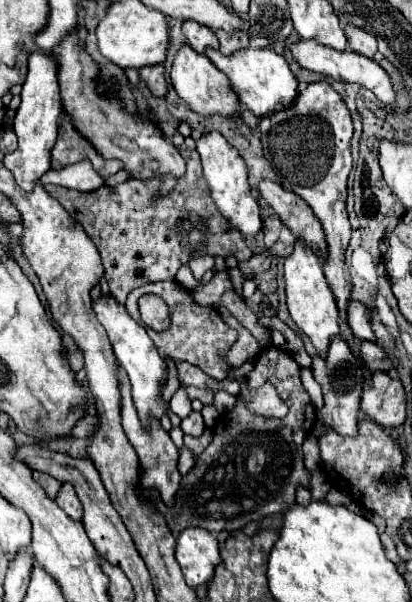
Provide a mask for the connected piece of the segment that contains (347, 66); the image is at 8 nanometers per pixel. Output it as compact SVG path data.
M299 41L291 47L291 57L305 69L309 71L317 71L317 73L323 73L327 77L333 77L335 81L345 81L345 83L357 83L369 91L375 93L377 99L381 99L383 105L391 105L395 103L395 89L393 89L393 83L391 83L391 77L389 73L379 65L375 63L373 59L367 59L359 53L353 53L353 51L347 51L347 53L341 53L341 51L335 51L331 47L323 47L315 41Z

